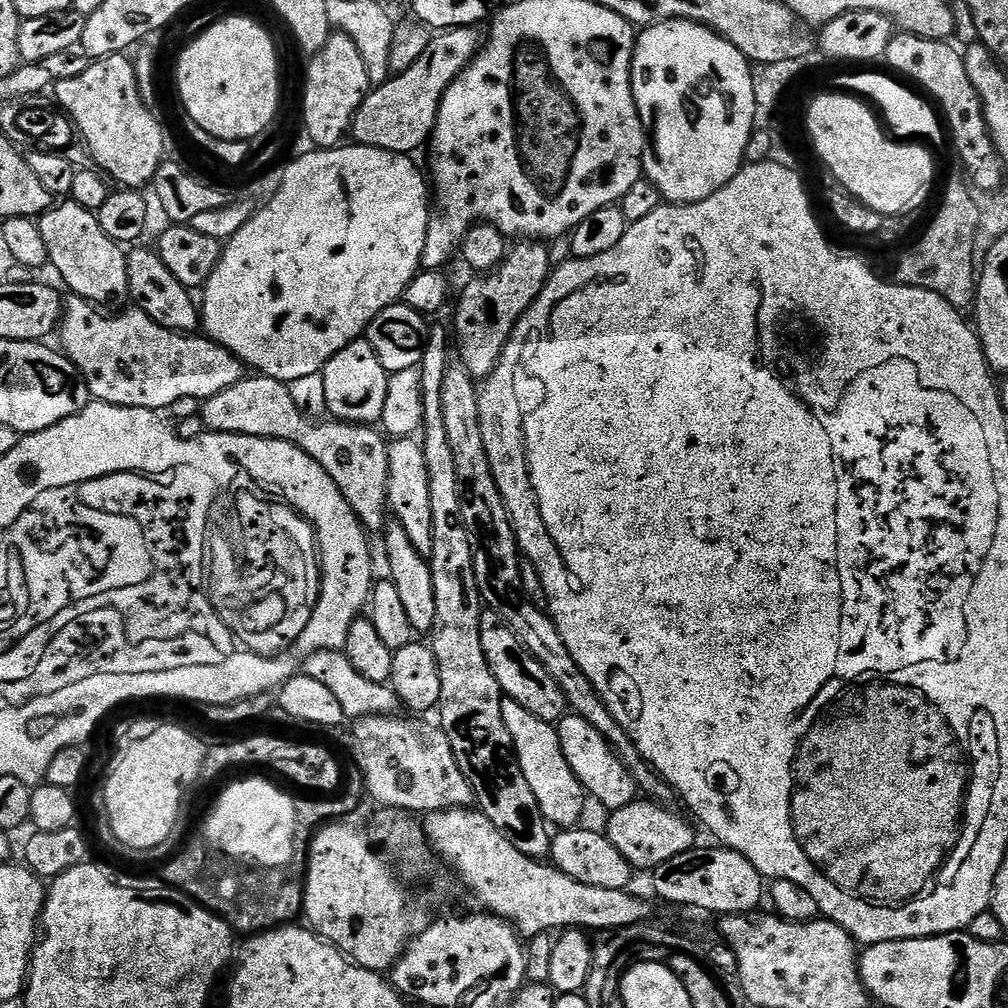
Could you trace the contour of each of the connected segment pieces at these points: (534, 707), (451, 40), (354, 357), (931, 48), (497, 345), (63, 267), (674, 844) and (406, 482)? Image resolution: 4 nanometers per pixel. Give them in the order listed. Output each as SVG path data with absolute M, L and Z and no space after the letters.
M486 610L481 613L480 633L486 662L498 682L501 693L507 699L518 702L518 706L526 706L530 714L538 714L538 718L546 722L556 724L563 720L566 715L566 705L558 682L554 682L554 678L546 674L542 662L538 662L538 658L534 658L524 649L519 638L505 626L504 620L496 612Z
M475 27L450 28L433 35L422 58L411 61L405 72L397 72L384 84L377 84L365 96L352 120L350 136L355 143L378 150L416 154L431 141L438 118L438 106L448 87L471 64L482 44Z
M368 339L355 340L338 350L338 354L326 362L322 375L326 386L326 412L331 419L369 426L382 420L390 373L378 362L378 354L374 354L374 346L370 346Z
M900 32L893 35L890 46L884 51L883 59L888 60L893 73L901 72L896 74L901 77L909 76L913 80L911 81L913 85L921 84L929 92L927 93L929 97L934 96L937 100L935 103L938 108L940 103L940 108L950 123L960 124L964 120L964 124L956 128L956 148L964 155L964 164L969 172L967 175L973 185L995 193L1004 180L1005 165L1000 159L998 150L992 144L992 135L984 117L983 102L979 98L978 90L970 82L963 55L951 43L927 40L912 36L909 32Z
M520 242L517 243L520 244L511 249L509 251L508 255L504 257L504 261L501 262L500 265L497 267L491 269L487 274L480 274L477 275L475 278L477 280L472 280L469 282L468 285L465 286L464 288L464 293L461 294L460 296L460 301L457 302L456 304L456 332L454 328L454 348L456 351L456 348L458 351L460 351L460 356L459 359L468 367L468 370L470 374L474 378L486 378L488 375L494 371L496 368L496 363L500 361L500 355L502 354L502 350L506 346L506 342L510 338L510 334L515 330L516 324L519 322L519 320L522 319L524 316L525 310L528 309L528 307L531 306L533 302L536 301L538 298L538 294L542 294L542 290L546 286L546 282L548 281L549 276L552 275L554 271L554 263L552 264L552 256L550 253L548 253L548 248L549 245L544 242Z
M64 200L45 211L37 224L45 239L51 267L56 268L73 295L100 308L118 304L128 296L127 253L102 230L95 212L90 212L71 200Z
M637 798L626 806L615 809L608 820L606 835L610 842L626 862L630 862L633 870L648 868L655 870L662 862L670 862L670 858L678 858L678 854L686 854L697 843L692 828L671 807L665 806L651 798Z
M393 439L388 445L388 506L394 520L406 530L418 554L431 557L434 522L430 510L430 474L426 470L426 454L419 439Z

